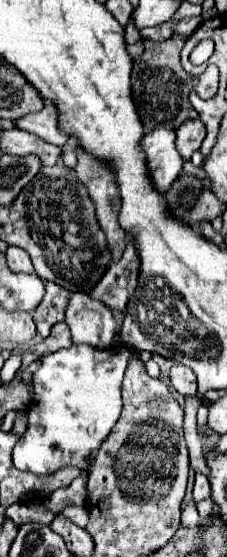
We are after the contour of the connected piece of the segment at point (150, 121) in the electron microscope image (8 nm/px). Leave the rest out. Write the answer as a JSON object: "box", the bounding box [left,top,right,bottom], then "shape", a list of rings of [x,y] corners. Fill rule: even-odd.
{"box":[129,35,199,133],"shape":[[[173,35],[161,43],[149,41],[149,39],[139,39],[135,45],[129,45],[129,55],[133,57],[133,99],[139,109],[139,117],[143,121],[145,133],[157,129],[157,127],[167,127],[167,129],[179,129],[181,123],[199,117],[195,109],[189,103],[189,93],[193,89],[193,77],[181,67],[179,63],[179,53],[185,45],[185,37]]]}

